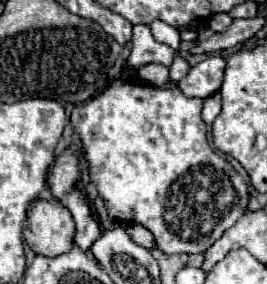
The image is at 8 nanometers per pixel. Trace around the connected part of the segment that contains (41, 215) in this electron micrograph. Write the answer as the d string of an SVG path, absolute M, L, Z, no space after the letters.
M36 199L26 219L24 239L36 255L56 257L72 247L74 221L70 211L56 199Z

